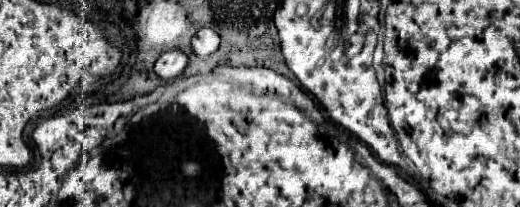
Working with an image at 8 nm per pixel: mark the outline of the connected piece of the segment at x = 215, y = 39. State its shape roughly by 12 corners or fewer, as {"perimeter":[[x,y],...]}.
{"perimeter":[[210,28],[198,30],[192,50],[208,58],[218,50],[220,36]]}

